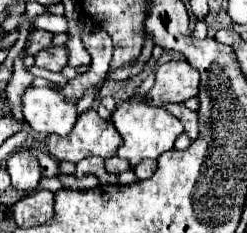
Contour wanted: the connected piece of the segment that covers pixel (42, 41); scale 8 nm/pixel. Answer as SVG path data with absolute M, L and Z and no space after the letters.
M30 28L30 36L28 36L28 46L26 46L26 54L36 54L36 50L42 50L46 46L50 46L50 40L52 40L52 34L46 32L46 30L36 30L36 28Z

